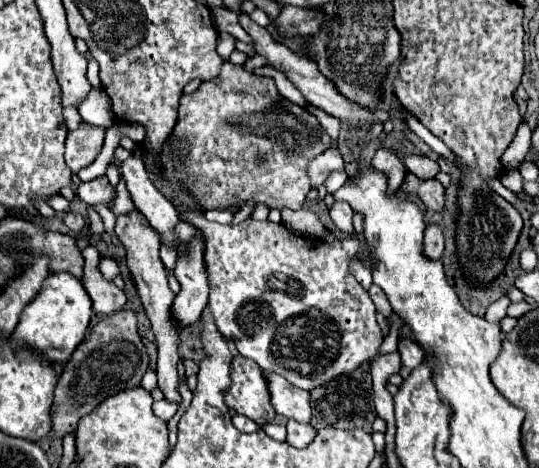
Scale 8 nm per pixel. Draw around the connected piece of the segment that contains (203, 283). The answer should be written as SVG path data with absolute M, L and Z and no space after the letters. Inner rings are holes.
M202 234L188 240L190 256L186 260L178 260L174 268L174 276L180 282L180 292L174 298L174 318L182 326L196 324L200 320L202 308L208 304L208 276L206 266L202 262Z

